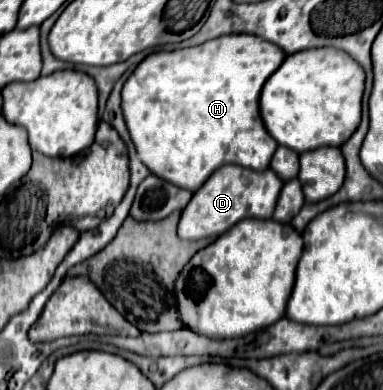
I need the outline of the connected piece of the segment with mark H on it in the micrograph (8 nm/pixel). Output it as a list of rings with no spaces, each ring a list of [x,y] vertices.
[[[228,34],[228,36],[220,36],[220,38],[214,38],[214,40],[208,40],[200,46],[192,46],[192,48],[182,48],[182,50],[172,50],[172,52],[152,52],[150,56],[146,56],[138,66],[136,70],[130,74],[130,78],[126,80],[124,88],[122,88],[122,110],[124,110],[124,120],[126,120],[126,126],[130,130],[130,136],[132,136],[132,142],[136,146],[136,152],[140,156],[140,160],[144,160],[144,164],[148,164],[150,172],[180,186],[180,188],[188,188],[190,192],[196,192],[206,180],[208,176],[224,166],[224,164],[240,164],[244,168],[252,168],[252,170],[264,170],[268,168],[270,160],[272,160],[272,154],[274,150],[278,148],[278,142],[268,134],[262,118],[260,118],[260,90],[264,86],[264,82],[280,68],[280,64],[284,62],[286,54],[272,42],[260,38],[260,36],[254,36],[254,34]]]

